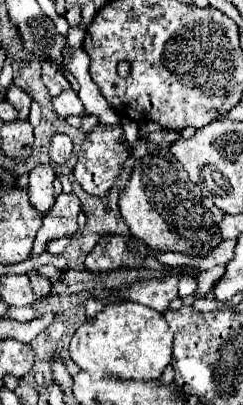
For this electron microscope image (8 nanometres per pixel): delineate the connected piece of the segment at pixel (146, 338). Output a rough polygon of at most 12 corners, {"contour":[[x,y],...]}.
{"contour":[[137,302],[105,306],[71,338],[73,362],[153,382],[173,332]]}

